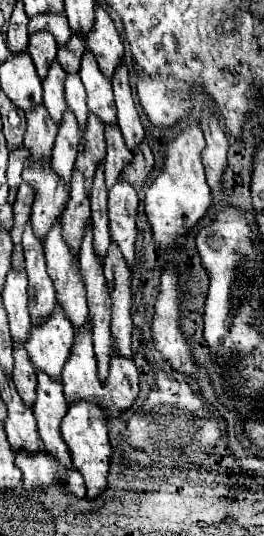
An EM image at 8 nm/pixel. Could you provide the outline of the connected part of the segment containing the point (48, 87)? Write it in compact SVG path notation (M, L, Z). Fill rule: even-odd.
M54 62L54 66L50 66L50 74L46 76L46 82L42 84L44 106L56 124L62 122L62 114L68 110L64 100L64 80L66 80L66 72L62 70L62 66L58 66L58 62Z

